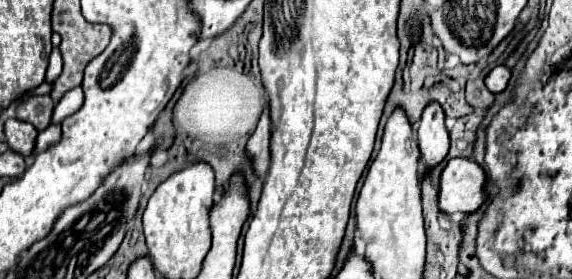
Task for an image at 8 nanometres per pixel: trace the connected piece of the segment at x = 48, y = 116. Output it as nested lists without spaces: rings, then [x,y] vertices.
[[[32,95],[26,101],[20,101],[16,107],[16,117],[20,121],[32,123],[38,131],[46,129],[52,121],[54,101],[50,95]]]

